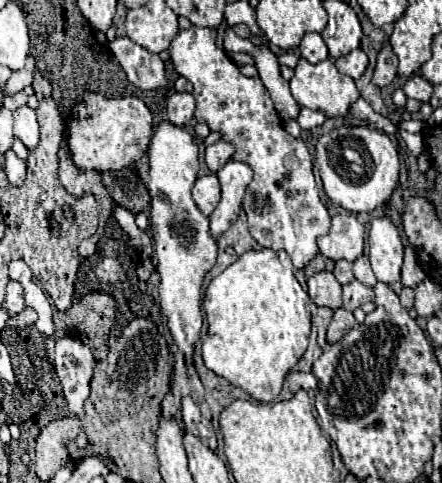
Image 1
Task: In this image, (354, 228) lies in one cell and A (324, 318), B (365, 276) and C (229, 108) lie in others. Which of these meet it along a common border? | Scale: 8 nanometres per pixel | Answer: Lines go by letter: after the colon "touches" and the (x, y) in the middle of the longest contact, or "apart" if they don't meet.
A: apart
B: touches (358, 257)
C: touches (324, 234)

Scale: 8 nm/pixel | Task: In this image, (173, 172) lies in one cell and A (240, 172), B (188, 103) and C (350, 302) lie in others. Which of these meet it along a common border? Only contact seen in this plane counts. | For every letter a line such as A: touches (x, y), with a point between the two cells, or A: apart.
A: touches (209, 230)
B: touches (173, 123)
C: apart

